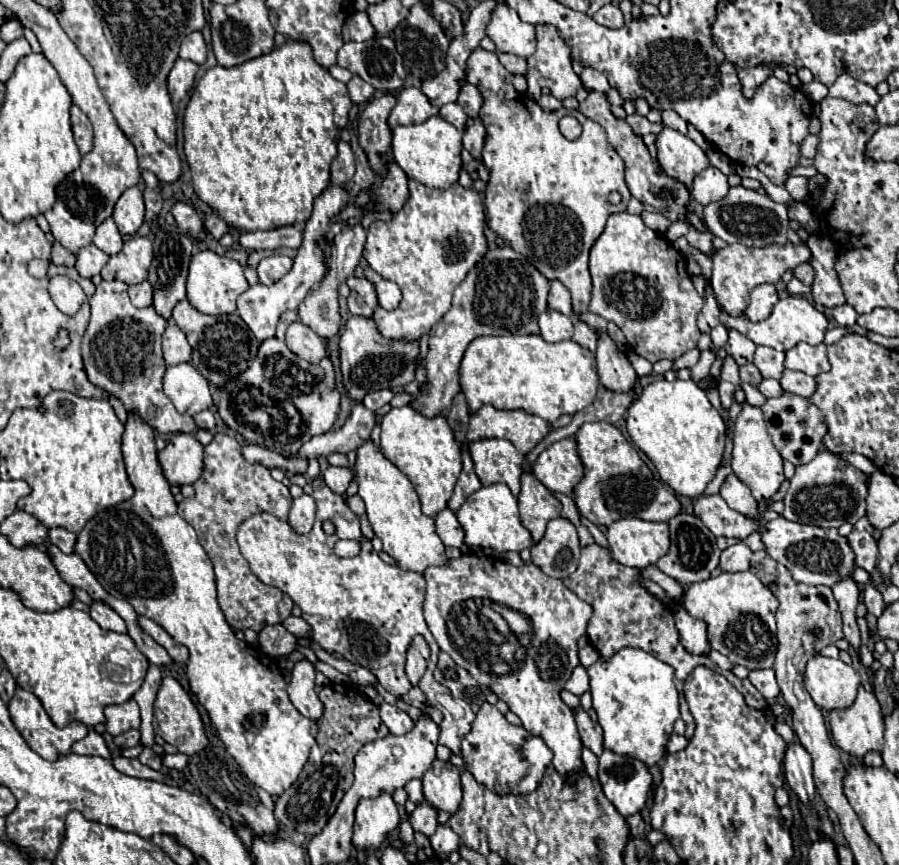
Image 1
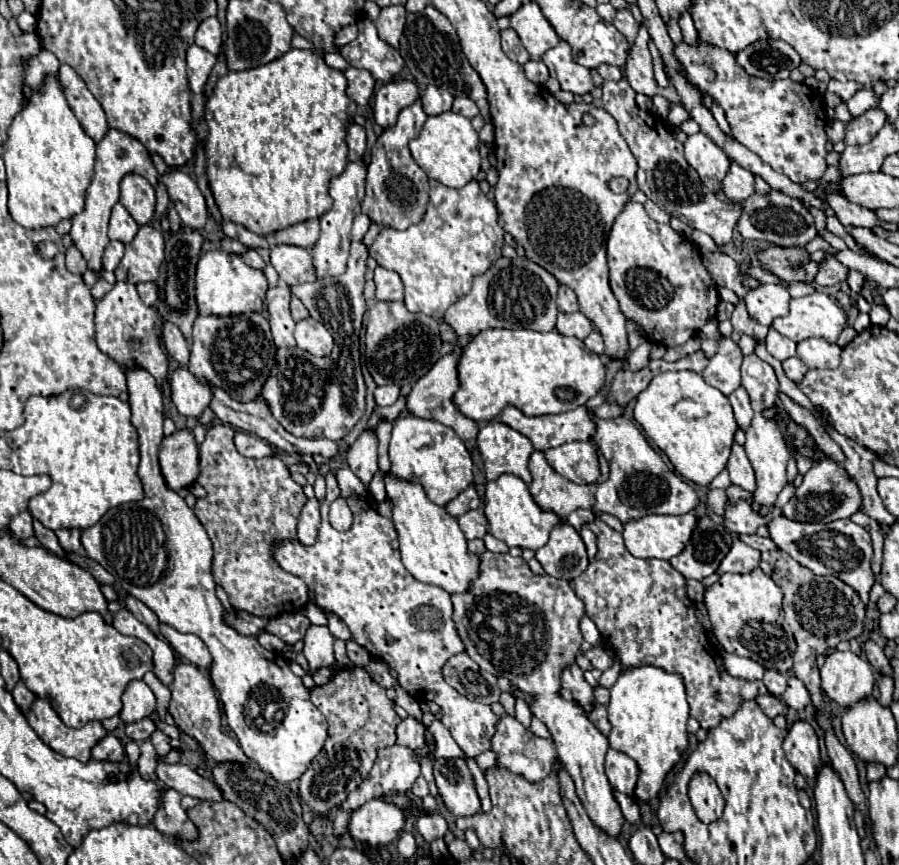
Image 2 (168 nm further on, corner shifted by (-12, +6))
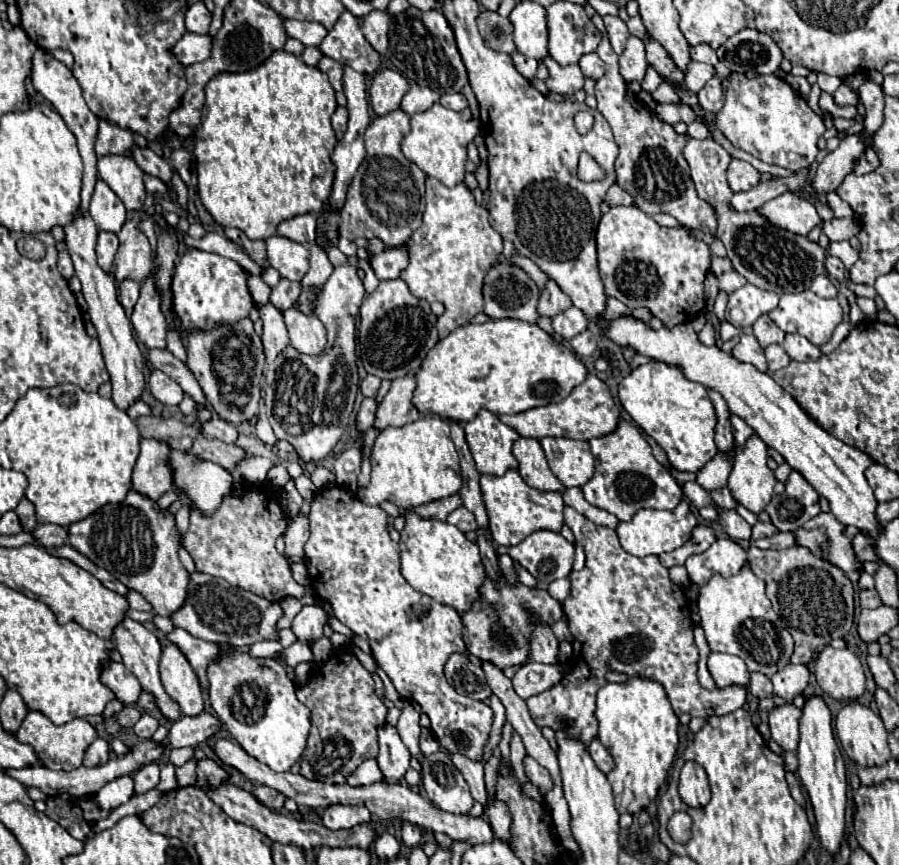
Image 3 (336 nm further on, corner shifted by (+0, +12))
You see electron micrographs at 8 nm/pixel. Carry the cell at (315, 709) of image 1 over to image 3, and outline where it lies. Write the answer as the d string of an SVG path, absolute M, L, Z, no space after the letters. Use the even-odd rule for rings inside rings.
M304 606L292 622L292 632L300 642L312 646L324 636L322 634L324 624L326 624L326 616L320 606Z

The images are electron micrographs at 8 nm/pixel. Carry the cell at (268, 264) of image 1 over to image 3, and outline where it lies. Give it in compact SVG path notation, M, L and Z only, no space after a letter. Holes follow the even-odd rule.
M272 236L266 240L266 260L286 280L302 282L308 270L308 258L310 252L298 242L284 236Z

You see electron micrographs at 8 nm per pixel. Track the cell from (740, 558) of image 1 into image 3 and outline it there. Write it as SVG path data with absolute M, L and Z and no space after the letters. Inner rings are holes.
M732 538L716 540L706 552L690 556L686 560L686 570L690 580L698 586L706 584L712 574L732 576L746 564L746 550Z

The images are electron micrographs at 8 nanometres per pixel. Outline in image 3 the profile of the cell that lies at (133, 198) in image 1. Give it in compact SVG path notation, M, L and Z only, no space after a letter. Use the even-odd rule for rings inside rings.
M104 156L98 160L98 176L124 202L126 210L140 210L146 198L142 176L144 172L132 158Z

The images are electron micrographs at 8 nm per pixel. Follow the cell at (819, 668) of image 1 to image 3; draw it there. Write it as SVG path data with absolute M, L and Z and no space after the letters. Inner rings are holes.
M826 646L814 664L820 688L834 700L856 700L864 694L866 678L860 660L848 650Z

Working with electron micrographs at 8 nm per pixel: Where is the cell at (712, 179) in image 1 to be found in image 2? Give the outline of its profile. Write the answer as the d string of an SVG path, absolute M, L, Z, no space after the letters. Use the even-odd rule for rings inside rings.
M732 162L730 164L730 172L726 174L722 186L724 186L724 194L732 202L746 200L748 196L754 194L754 174Z

